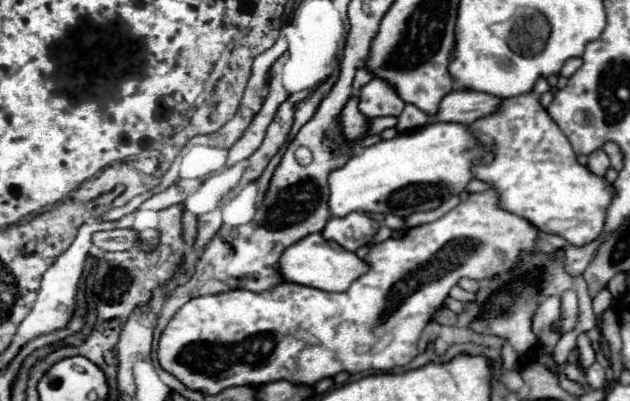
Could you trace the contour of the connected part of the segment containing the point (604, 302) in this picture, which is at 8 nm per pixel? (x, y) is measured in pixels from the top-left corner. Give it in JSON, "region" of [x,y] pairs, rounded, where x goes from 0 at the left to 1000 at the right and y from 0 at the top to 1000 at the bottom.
{"region":[[[956,723],[956,728],[940,748],[940,763],[943,763],[943,778],[946,778],[949,793],[952,793],[952,783],[956,783],[959,773],[968,768],[968,758],[971,758],[971,733],[968,733],[965,723]]]}

